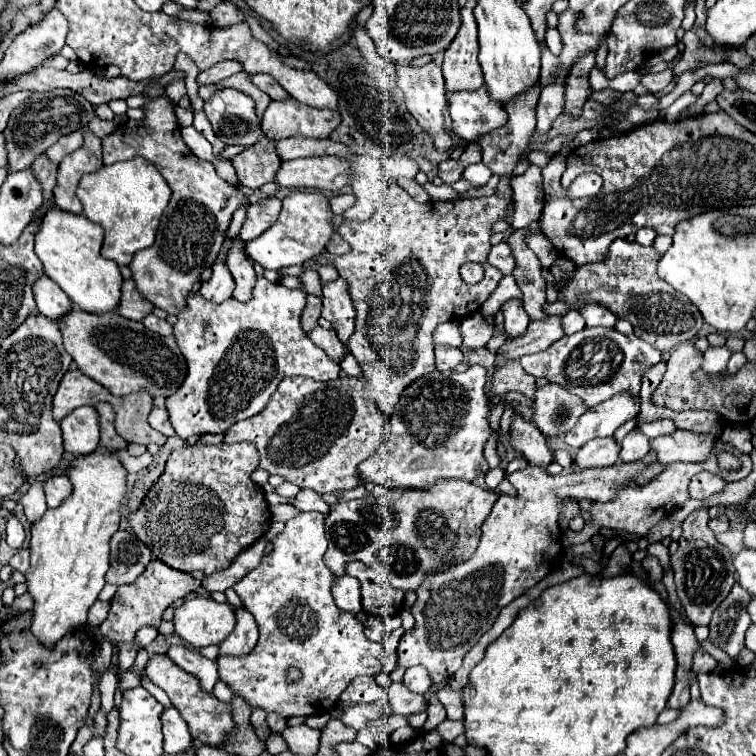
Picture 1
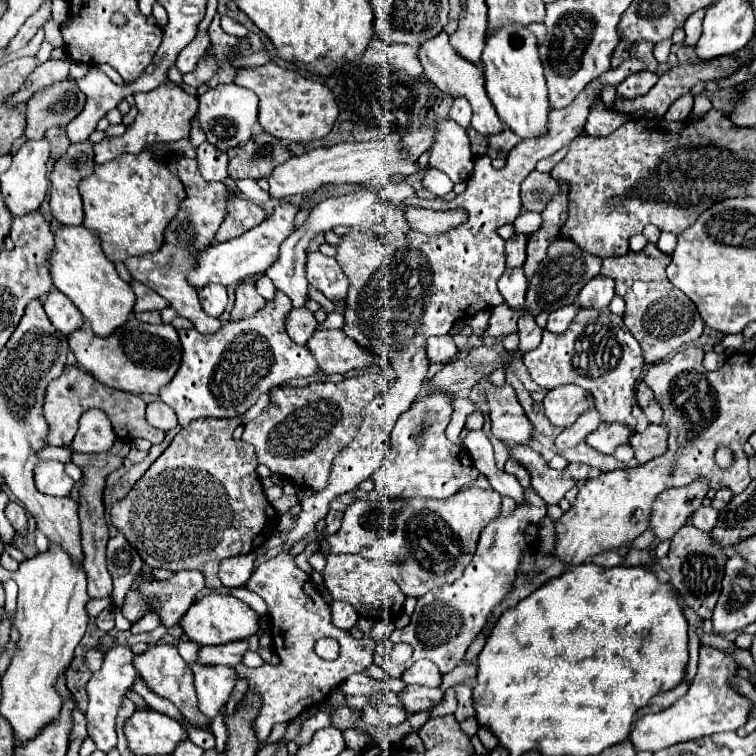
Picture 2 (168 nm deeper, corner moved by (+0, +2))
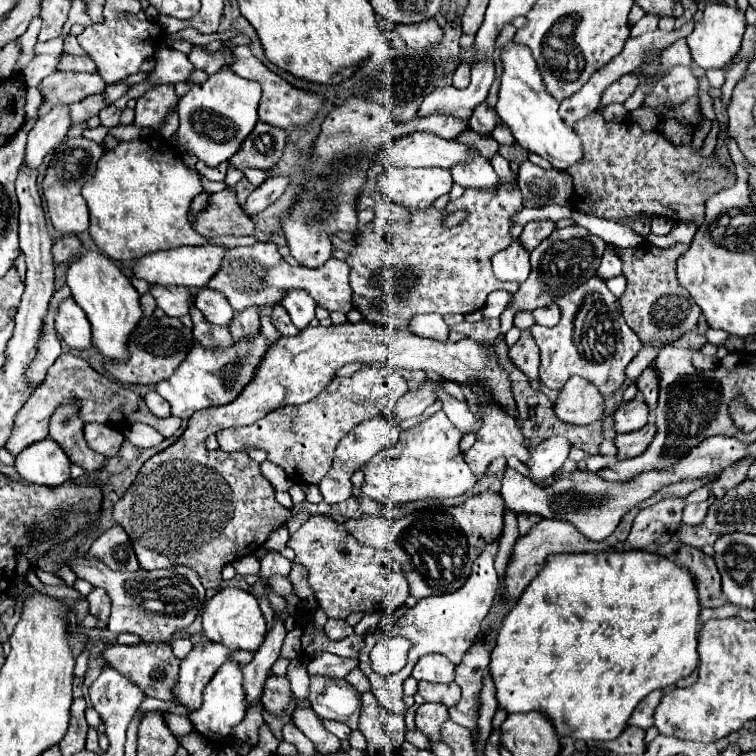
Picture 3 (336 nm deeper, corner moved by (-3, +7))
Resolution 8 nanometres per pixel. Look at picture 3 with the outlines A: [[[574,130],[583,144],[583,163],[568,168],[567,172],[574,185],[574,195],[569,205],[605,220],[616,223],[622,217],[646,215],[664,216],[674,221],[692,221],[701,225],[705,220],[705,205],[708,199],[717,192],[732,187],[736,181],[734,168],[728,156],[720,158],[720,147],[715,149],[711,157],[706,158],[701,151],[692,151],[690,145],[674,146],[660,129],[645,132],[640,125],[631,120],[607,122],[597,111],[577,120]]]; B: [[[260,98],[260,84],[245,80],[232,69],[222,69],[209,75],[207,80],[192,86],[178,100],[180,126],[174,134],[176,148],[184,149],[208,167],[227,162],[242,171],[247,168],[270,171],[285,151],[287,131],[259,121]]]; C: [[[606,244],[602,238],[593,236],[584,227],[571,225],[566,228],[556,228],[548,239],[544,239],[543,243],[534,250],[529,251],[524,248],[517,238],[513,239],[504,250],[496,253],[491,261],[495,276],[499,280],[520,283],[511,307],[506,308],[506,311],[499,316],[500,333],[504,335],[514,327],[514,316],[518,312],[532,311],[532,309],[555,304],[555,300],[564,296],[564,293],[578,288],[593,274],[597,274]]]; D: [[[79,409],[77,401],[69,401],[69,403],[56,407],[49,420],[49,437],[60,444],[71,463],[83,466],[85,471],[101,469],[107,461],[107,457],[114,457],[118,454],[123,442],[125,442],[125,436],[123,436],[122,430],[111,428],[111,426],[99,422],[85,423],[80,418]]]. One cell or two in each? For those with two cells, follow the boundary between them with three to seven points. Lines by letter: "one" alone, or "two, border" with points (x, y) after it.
A: one
B: two, border (259, 121), (243, 139), (229, 162)
C: two, border (531, 251), (529, 254), (530, 271), (525, 280), (520, 284)
D: two, border (85, 423), (82, 429), (85, 442), (93, 451), (106, 457)

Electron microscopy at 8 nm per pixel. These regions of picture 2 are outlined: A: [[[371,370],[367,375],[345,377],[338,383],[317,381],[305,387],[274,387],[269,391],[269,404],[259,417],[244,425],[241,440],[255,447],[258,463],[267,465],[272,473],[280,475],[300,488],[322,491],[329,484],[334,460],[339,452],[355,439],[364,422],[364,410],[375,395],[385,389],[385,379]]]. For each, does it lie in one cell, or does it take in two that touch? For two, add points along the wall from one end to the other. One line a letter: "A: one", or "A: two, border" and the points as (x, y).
A: one

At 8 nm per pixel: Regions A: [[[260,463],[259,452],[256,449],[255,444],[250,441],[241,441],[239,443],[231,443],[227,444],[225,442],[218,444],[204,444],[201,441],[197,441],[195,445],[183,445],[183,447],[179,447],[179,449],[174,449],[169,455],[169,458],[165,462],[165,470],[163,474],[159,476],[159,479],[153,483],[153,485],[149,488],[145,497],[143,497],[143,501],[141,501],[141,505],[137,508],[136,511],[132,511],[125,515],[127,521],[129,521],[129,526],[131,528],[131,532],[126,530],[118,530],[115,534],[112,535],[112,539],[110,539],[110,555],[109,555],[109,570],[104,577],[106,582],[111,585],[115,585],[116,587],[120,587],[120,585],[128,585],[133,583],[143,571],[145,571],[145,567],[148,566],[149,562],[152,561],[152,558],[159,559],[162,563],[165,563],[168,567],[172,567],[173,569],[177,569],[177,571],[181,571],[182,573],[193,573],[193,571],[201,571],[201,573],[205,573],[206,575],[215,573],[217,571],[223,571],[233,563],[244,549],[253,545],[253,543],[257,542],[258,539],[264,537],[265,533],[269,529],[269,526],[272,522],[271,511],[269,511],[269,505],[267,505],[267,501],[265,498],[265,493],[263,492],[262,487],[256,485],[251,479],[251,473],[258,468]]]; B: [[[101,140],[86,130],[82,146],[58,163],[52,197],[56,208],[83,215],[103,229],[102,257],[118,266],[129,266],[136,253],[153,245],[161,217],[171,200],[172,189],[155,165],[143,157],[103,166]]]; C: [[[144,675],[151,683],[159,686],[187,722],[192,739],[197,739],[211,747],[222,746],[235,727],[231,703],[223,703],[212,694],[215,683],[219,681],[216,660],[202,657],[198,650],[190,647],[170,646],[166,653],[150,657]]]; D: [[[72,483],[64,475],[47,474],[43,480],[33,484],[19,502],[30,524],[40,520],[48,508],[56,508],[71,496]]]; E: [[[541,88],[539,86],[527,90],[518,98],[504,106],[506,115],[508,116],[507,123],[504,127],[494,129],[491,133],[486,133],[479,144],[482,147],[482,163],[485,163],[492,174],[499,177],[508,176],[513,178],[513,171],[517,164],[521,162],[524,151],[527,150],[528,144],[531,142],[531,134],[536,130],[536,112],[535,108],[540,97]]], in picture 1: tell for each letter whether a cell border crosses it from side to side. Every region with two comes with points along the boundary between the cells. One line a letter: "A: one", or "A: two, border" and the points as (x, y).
A: two, border (129, 532), (146, 546), (152, 557)
B: two, border (102, 166), (87, 172), (75, 189), (76, 197), (82, 205), (82, 214)
C: two, border (166, 653), (178, 666), (191, 674), (203, 689), (211, 693)
D: two, border (54, 475), (48, 478), (43, 485), (45, 502), (49, 507)
E: one

